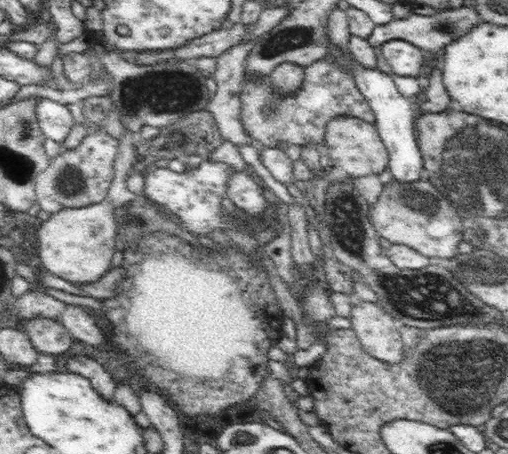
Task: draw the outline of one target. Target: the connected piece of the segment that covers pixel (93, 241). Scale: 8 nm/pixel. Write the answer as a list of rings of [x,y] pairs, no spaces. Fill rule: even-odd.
[[[129,190],[114,192],[118,198],[113,198],[110,192],[100,204],[92,204],[86,208],[63,208],[52,213],[48,220],[38,228],[38,242],[40,243],[40,260],[46,271],[68,282],[90,284],[100,280],[113,268],[116,260],[116,228],[118,224],[114,218],[114,208],[120,204],[135,200],[138,196]]]

